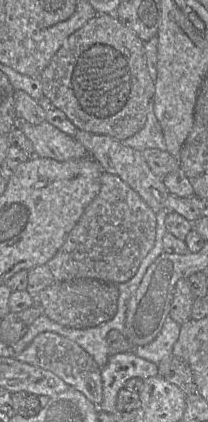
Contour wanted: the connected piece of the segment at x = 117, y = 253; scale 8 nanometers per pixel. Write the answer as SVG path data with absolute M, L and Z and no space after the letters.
M102 171L100 183L99 193L87 206L62 247L47 263L56 281L95 279L117 285L125 283L136 274L142 260L154 247L156 212L119 176Z

